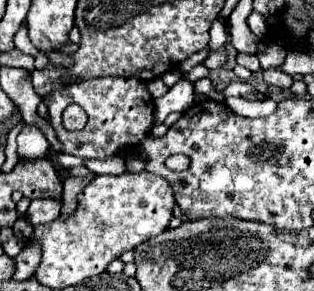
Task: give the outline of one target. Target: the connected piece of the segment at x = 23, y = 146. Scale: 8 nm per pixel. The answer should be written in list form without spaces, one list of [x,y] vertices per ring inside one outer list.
[[[25,126],[21,130],[21,134],[17,136],[17,154],[19,160],[37,160],[37,158],[45,158],[47,150],[49,150],[49,142],[45,138],[45,134],[41,130],[37,130],[35,126]]]

